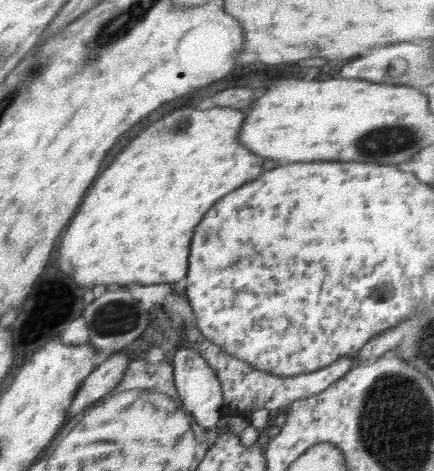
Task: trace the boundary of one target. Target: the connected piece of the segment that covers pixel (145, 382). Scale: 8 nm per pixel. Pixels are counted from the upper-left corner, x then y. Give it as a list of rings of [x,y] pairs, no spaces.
[[[146,360],[133,361],[123,382],[111,390],[107,397],[116,396],[127,389],[165,392],[165,395],[171,396],[177,404],[182,403],[175,386],[174,366],[167,361],[160,364],[150,364]]]

